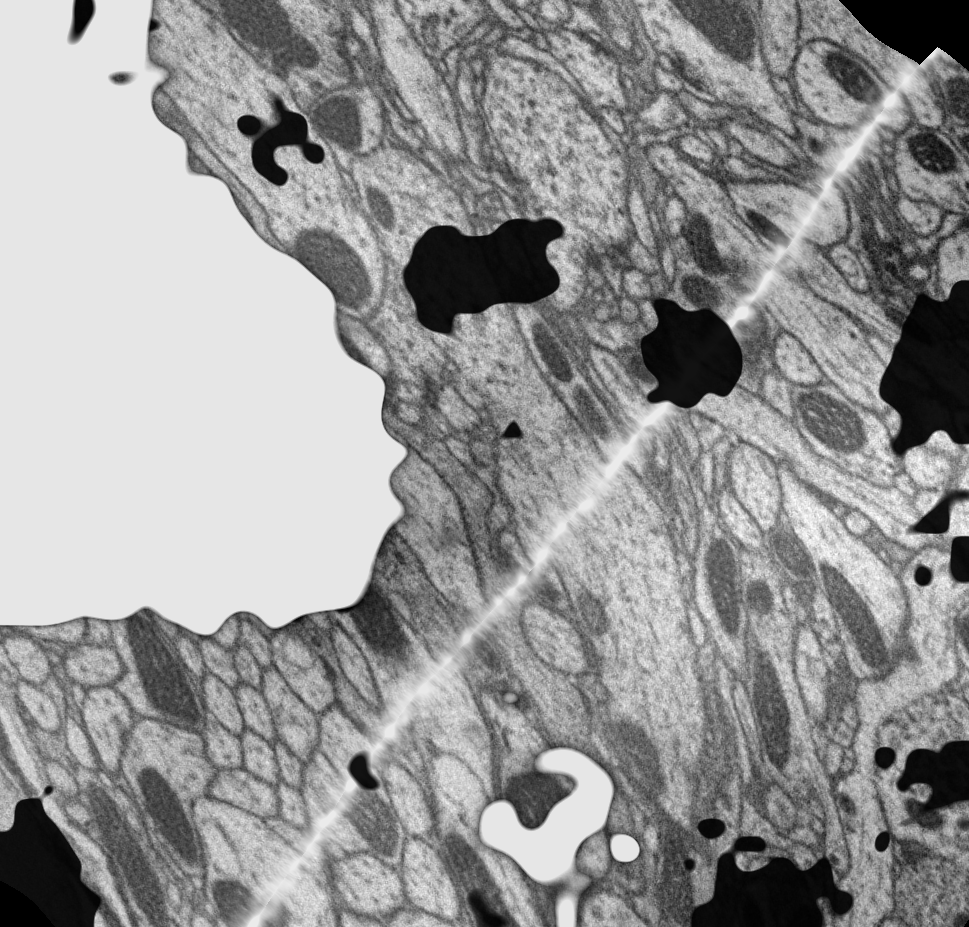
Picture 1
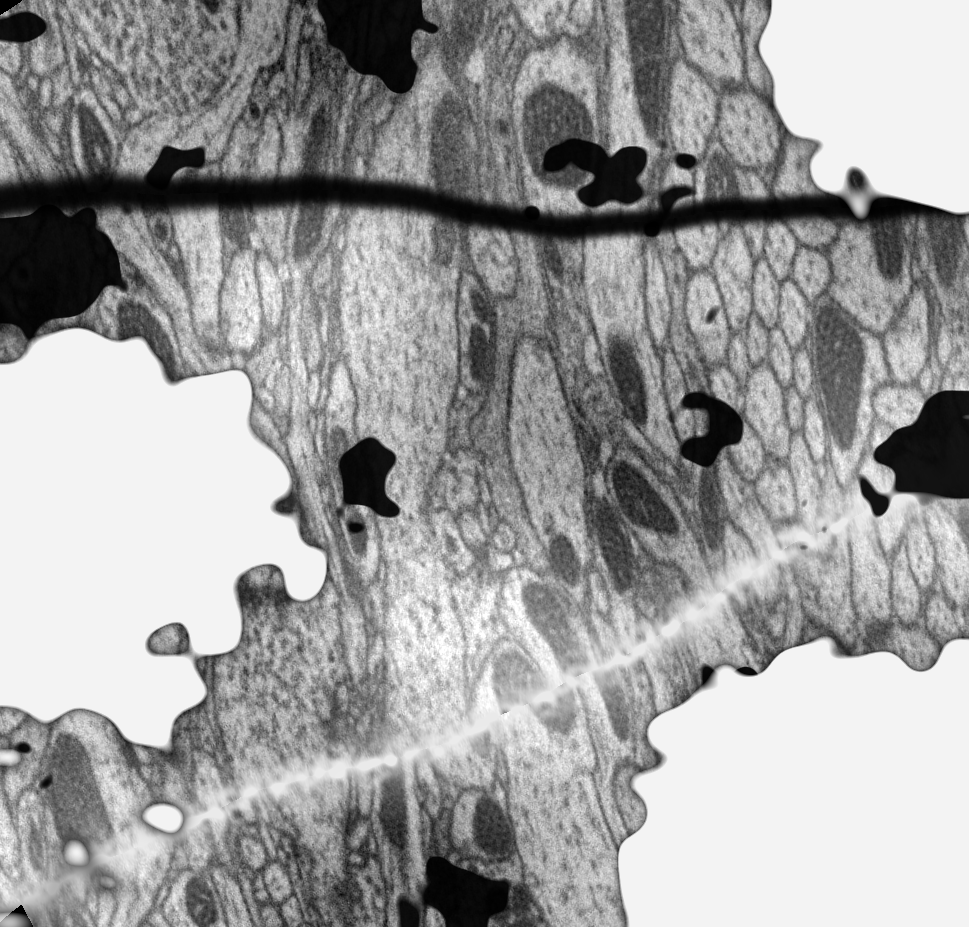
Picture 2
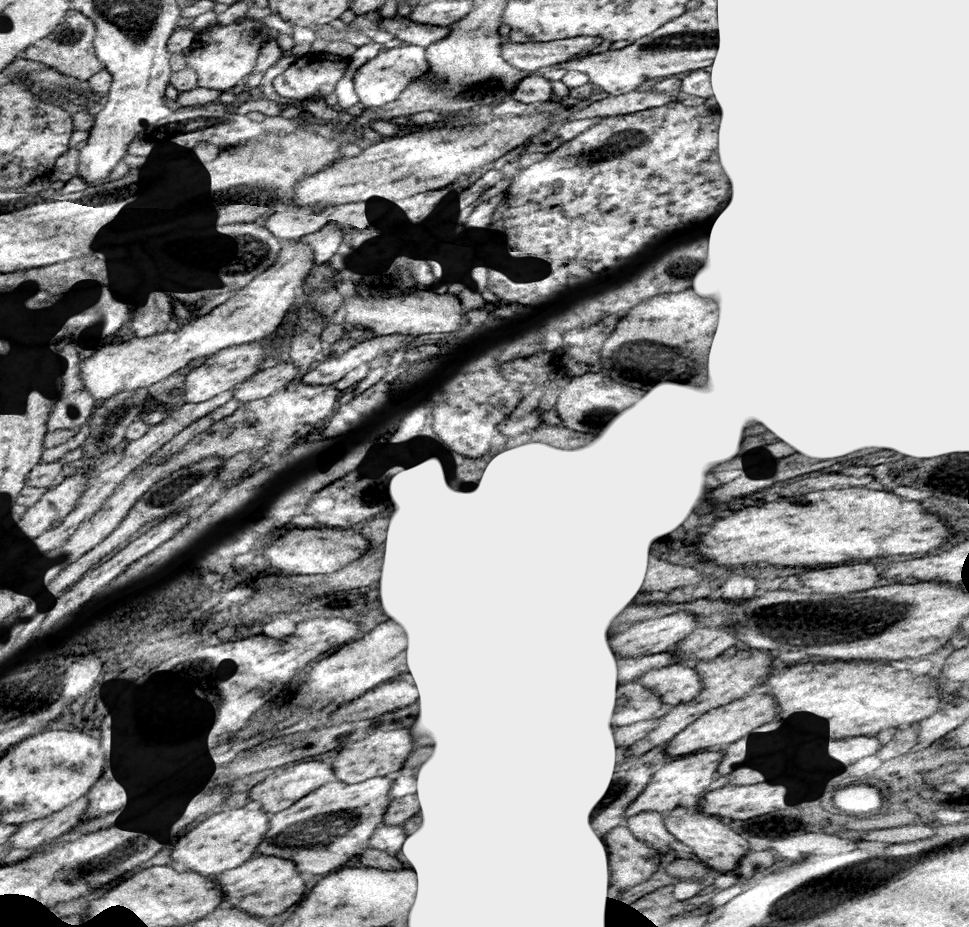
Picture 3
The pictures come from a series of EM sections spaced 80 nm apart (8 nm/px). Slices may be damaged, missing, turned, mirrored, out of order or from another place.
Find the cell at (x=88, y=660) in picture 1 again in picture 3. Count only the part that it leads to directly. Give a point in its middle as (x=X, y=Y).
(x=629, y=862)

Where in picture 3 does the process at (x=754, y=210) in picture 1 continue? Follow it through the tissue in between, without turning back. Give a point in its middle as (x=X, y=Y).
(x=378, y=81)

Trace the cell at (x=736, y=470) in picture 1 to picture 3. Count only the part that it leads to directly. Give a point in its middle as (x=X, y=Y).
(x=230, y=366)

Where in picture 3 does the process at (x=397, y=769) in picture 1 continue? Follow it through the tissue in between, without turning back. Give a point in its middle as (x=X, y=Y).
(x=278, y=792)

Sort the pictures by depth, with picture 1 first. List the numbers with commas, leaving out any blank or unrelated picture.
1, 2, 3

